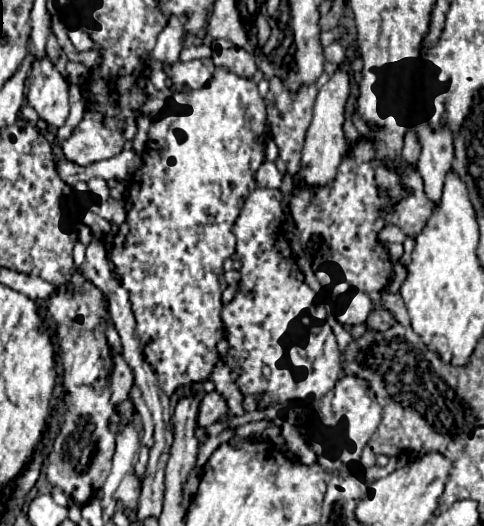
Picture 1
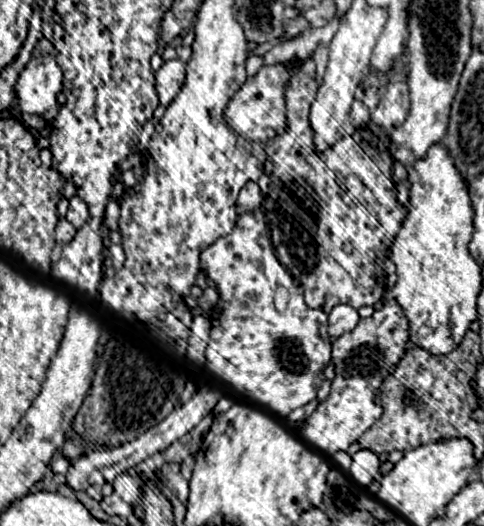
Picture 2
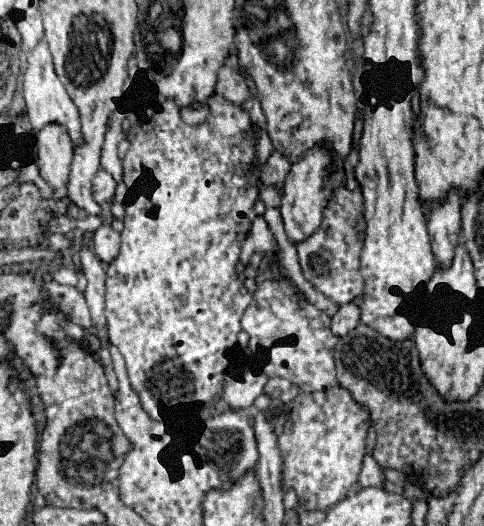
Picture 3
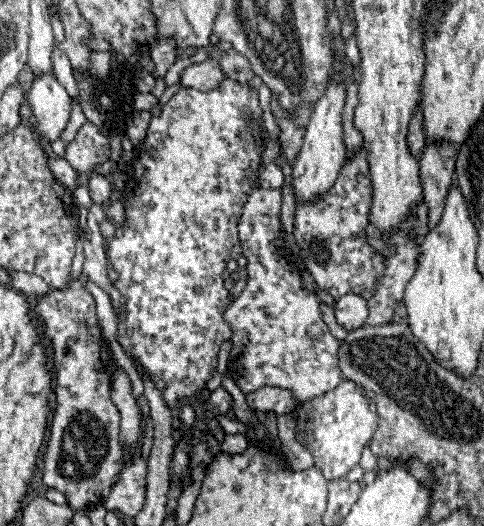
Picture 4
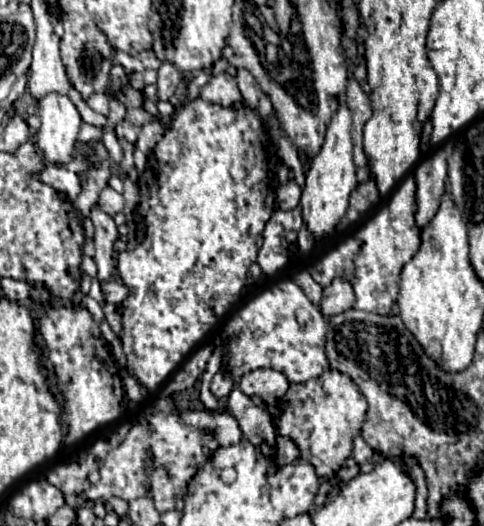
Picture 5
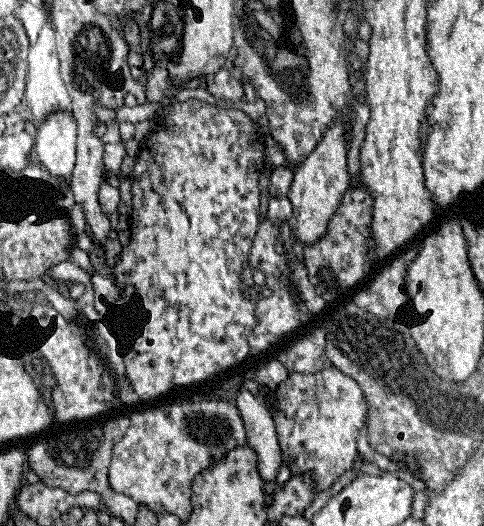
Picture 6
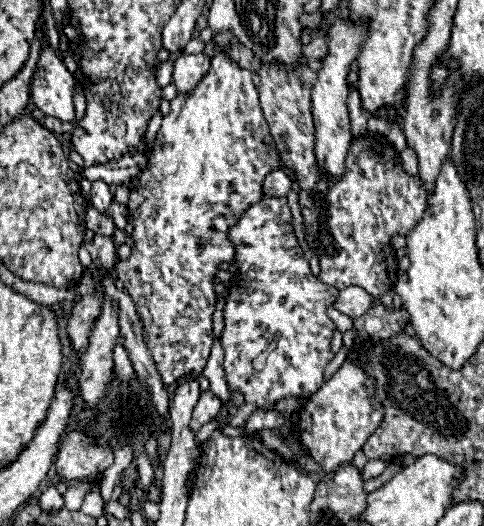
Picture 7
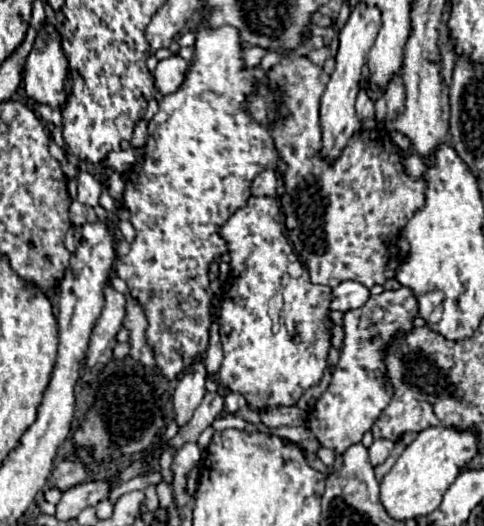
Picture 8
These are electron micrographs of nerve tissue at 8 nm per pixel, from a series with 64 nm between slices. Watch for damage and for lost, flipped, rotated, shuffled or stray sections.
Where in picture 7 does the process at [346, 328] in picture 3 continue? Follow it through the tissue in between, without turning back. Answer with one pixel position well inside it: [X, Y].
[354, 301]

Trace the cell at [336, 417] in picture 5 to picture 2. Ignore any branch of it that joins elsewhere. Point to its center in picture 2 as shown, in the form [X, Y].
[365, 356]

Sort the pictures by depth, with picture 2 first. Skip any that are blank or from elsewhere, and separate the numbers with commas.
2, 8, 7, 1, 4, 5, 6, 3

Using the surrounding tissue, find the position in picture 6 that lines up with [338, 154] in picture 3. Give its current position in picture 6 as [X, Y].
[344, 166]

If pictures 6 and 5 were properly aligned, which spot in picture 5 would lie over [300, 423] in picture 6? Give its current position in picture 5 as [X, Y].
[298, 425]

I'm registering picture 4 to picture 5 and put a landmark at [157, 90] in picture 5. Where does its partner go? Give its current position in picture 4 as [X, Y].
[149, 79]

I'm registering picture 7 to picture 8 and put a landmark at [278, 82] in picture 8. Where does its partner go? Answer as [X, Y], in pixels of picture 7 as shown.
[268, 80]

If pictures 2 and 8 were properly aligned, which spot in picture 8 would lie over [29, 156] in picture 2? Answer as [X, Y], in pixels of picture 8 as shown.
[36, 138]

